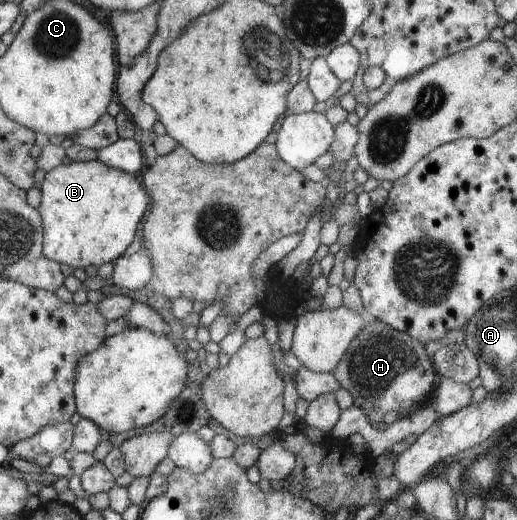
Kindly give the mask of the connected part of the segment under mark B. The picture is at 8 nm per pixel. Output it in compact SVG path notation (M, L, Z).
M98 158L95 161L61 163L46 172L40 191L42 198L38 209L44 215L44 254L71 268L99 267L119 258L133 242L133 238L139 236L139 222L149 208L150 196L147 196L148 192L143 190L135 176L131 176L129 171L109 166Z

